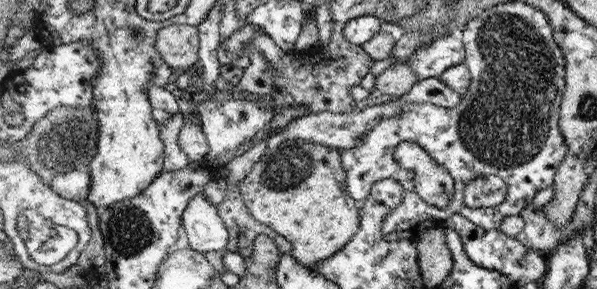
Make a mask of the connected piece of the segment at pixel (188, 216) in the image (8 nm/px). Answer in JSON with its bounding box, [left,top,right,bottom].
[181,191,229,255]

